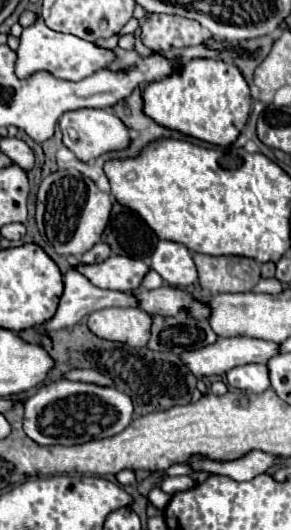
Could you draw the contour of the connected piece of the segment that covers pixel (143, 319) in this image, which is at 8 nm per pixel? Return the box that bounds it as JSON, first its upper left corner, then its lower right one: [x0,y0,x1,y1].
[87,308,151,348]

